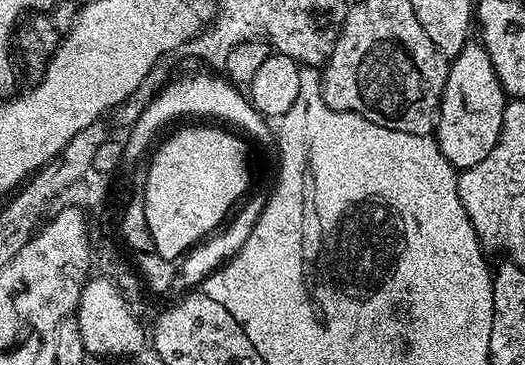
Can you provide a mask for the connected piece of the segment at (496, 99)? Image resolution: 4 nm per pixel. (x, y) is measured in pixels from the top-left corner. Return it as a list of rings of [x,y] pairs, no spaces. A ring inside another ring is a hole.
[[[470,40],[448,67],[448,79],[440,97],[434,131],[442,156],[446,156],[448,163],[457,171],[474,168],[474,164],[482,164],[482,160],[490,156],[500,135],[505,105],[506,95],[502,84],[496,79],[490,56],[479,41]]]

